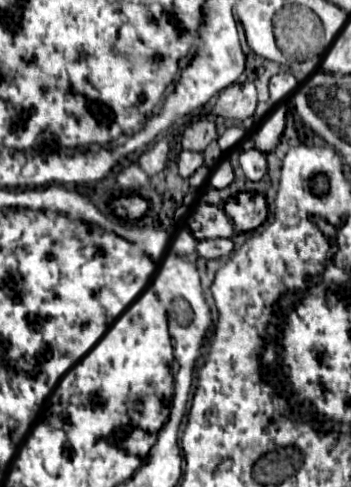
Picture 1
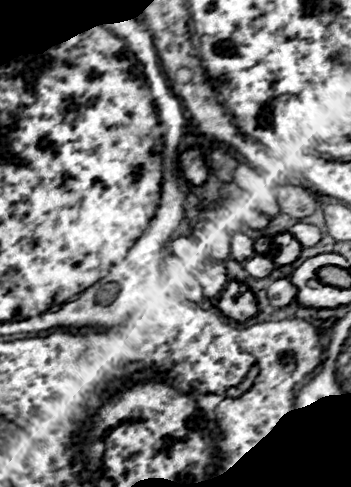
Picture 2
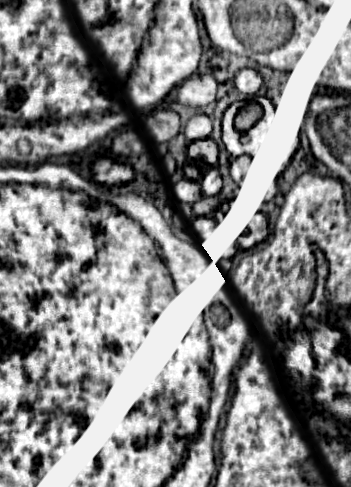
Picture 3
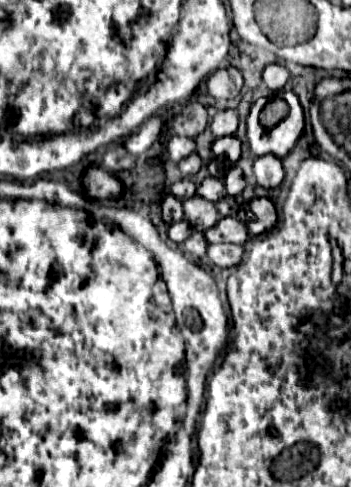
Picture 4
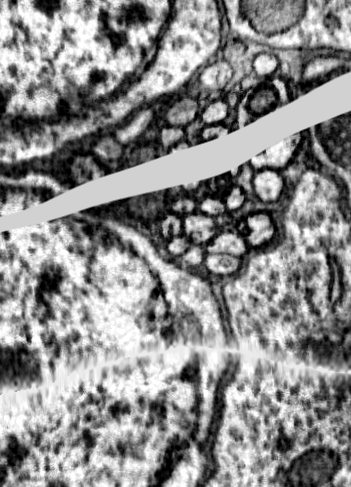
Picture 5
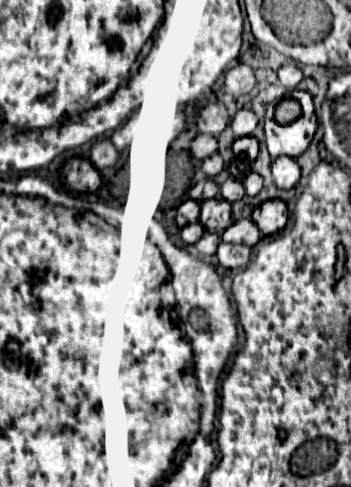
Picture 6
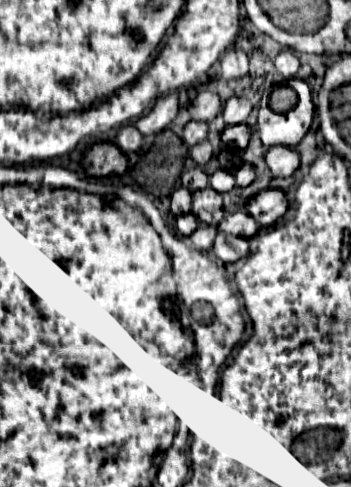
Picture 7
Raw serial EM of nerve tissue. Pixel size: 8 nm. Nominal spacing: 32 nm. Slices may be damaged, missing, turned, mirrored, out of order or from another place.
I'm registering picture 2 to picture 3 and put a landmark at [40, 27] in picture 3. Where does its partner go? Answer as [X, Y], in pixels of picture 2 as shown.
[295, 39]

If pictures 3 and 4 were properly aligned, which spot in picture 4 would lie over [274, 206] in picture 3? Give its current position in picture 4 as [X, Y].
[280, 191]

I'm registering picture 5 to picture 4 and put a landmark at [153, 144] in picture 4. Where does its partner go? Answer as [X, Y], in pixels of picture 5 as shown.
[142, 135]

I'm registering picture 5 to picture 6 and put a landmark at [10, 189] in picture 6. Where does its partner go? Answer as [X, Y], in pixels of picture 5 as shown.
[14, 182]

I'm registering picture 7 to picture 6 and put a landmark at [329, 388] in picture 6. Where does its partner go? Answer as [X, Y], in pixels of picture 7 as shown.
[332, 375]

